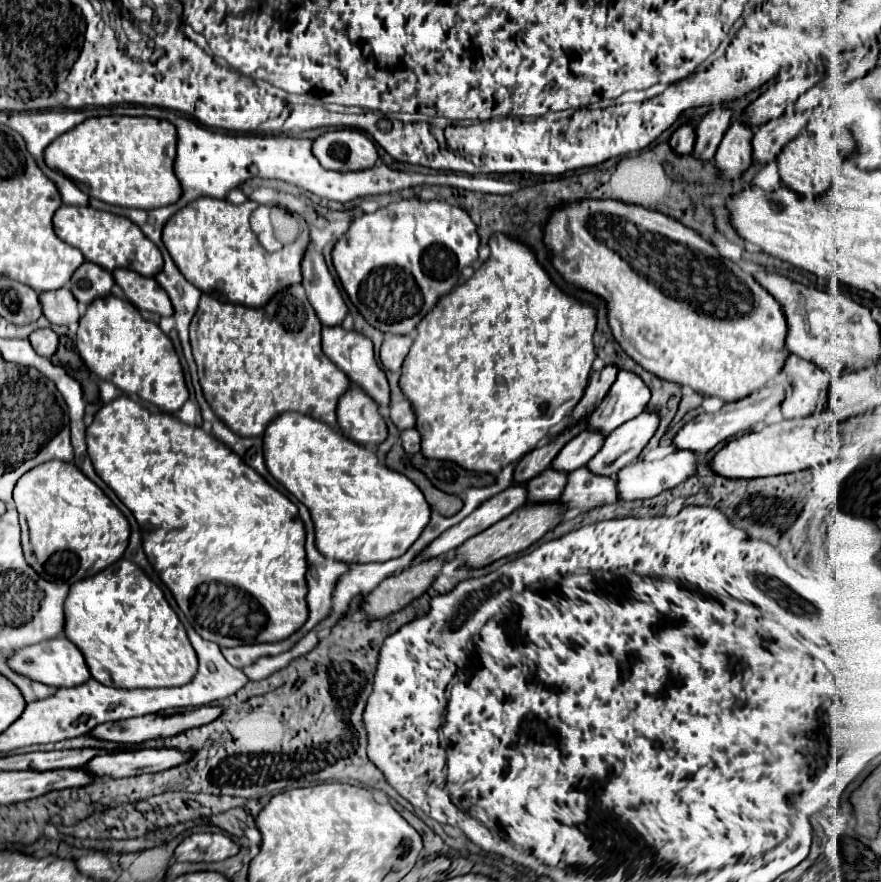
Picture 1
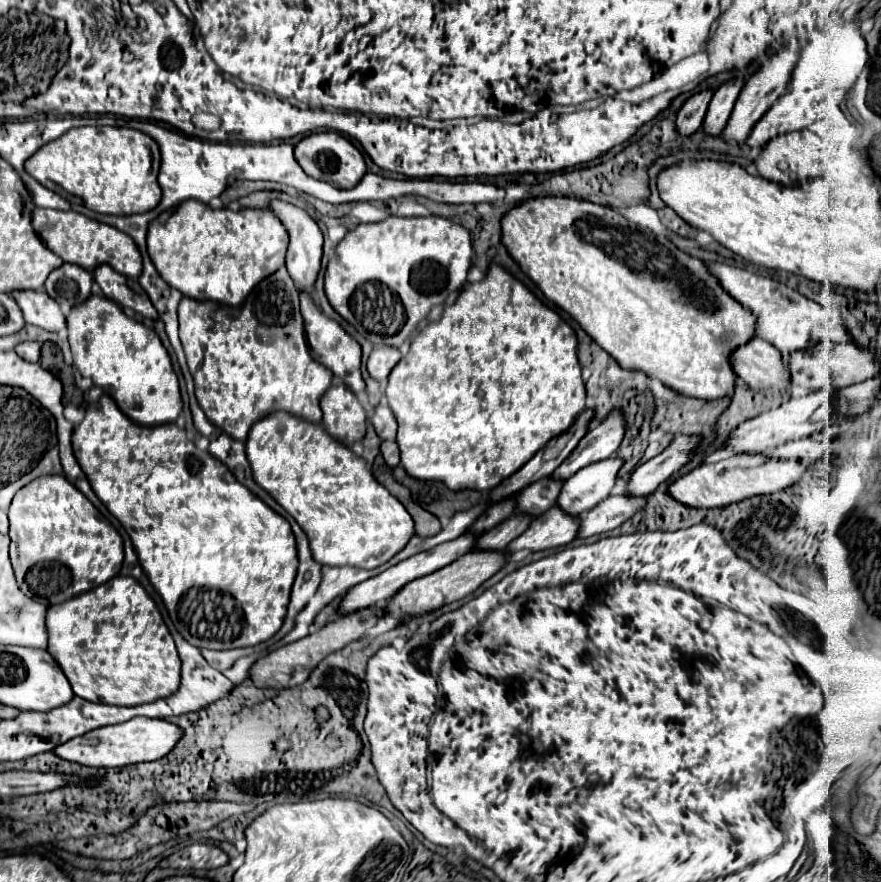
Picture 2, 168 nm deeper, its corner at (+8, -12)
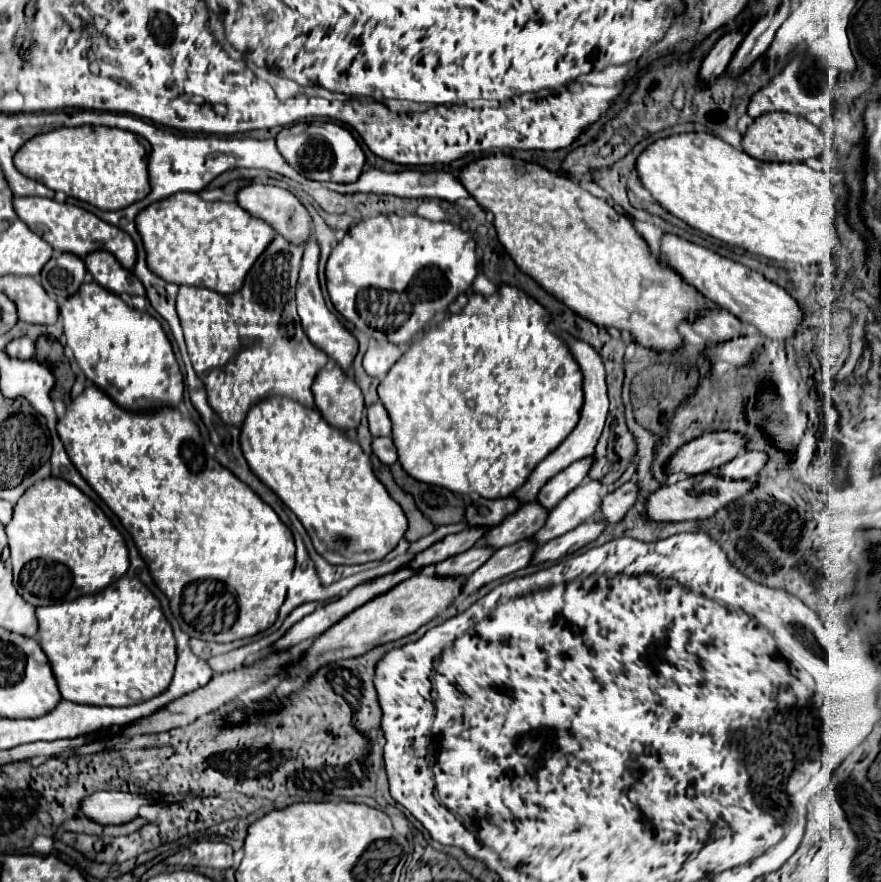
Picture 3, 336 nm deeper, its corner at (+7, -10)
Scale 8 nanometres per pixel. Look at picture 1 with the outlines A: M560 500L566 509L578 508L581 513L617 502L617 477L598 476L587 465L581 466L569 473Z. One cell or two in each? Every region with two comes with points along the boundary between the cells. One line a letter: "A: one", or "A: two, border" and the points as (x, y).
A: one

